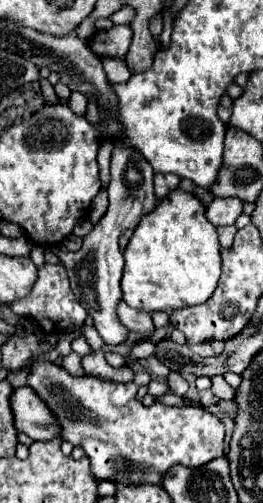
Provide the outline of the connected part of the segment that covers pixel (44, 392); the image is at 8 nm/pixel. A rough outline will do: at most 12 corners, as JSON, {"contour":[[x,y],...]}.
{"contour":[[33,362],[27,386],[95,480],[161,484],[223,456],[205,408]]}

